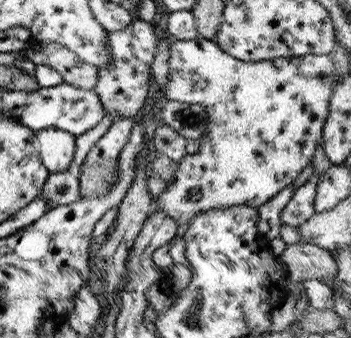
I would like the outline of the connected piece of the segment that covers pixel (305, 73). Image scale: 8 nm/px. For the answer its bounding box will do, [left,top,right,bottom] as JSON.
[151,38,335,227]

